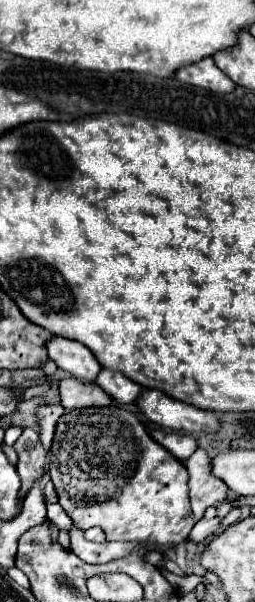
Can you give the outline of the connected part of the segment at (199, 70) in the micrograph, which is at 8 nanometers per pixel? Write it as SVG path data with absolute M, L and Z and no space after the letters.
M211 57L201 59L199 63L187 65L175 73L175 77L181 83L203 87L215 93L231 93L235 89L235 83L213 63Z

